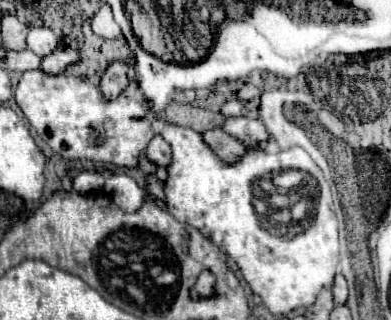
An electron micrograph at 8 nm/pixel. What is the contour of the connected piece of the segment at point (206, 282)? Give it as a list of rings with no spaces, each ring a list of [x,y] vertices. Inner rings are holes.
[[[203,269],[197,283],[191,289],[191,299],[209,299],[215,295],[215,275],[209,269]]]

